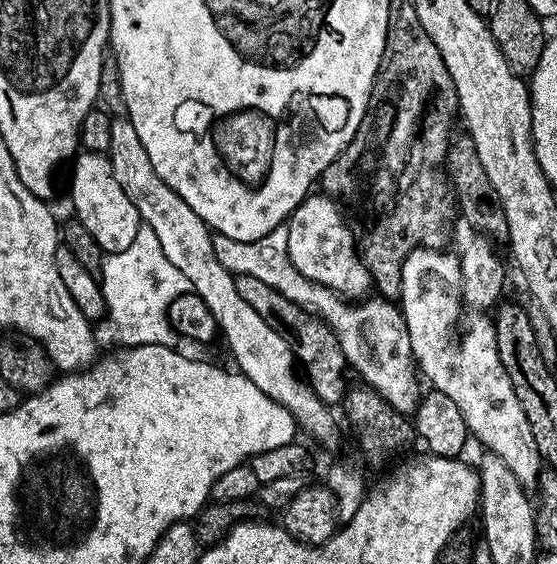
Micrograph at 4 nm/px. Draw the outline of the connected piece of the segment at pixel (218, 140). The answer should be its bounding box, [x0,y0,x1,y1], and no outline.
[204,102,278,192]

